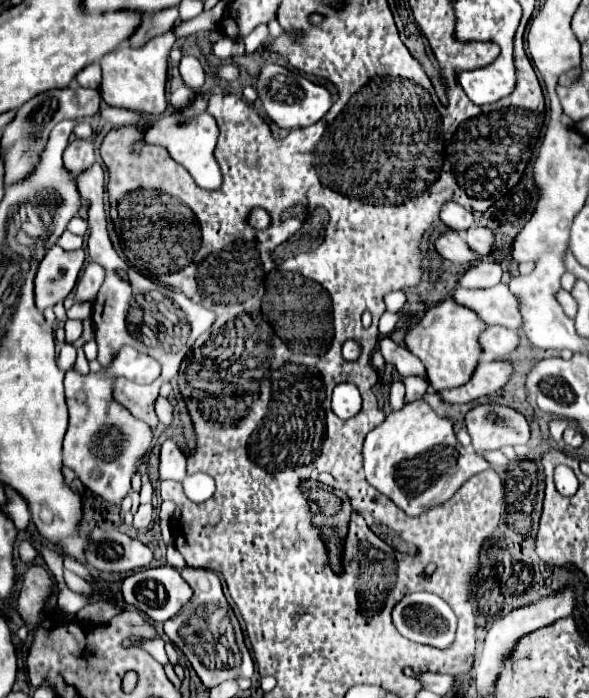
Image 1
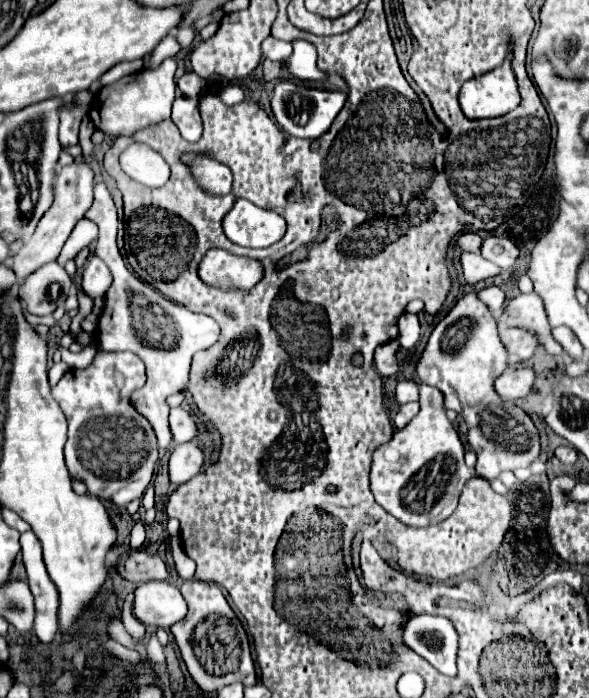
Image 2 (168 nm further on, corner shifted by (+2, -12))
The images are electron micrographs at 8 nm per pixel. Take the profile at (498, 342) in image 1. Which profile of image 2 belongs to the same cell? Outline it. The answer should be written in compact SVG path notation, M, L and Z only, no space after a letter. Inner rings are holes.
M502 328L500 338L506 344L510 356L514 356L516 360L528 360L540 346L538 336L522 328Z

